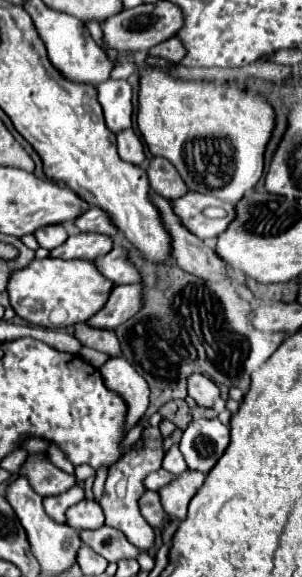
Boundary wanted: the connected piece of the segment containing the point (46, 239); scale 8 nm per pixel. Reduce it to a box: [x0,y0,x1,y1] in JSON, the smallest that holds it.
[33,223,69,249]

